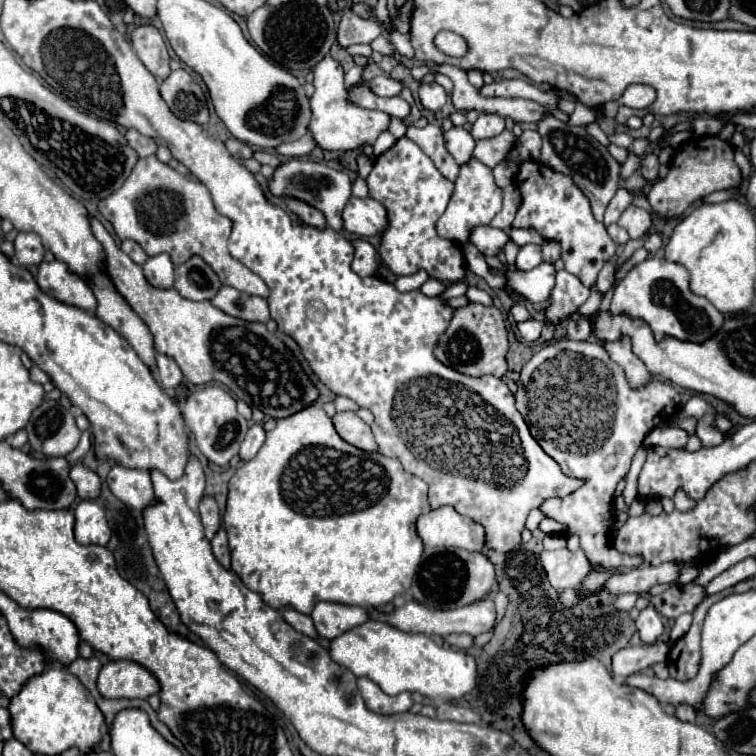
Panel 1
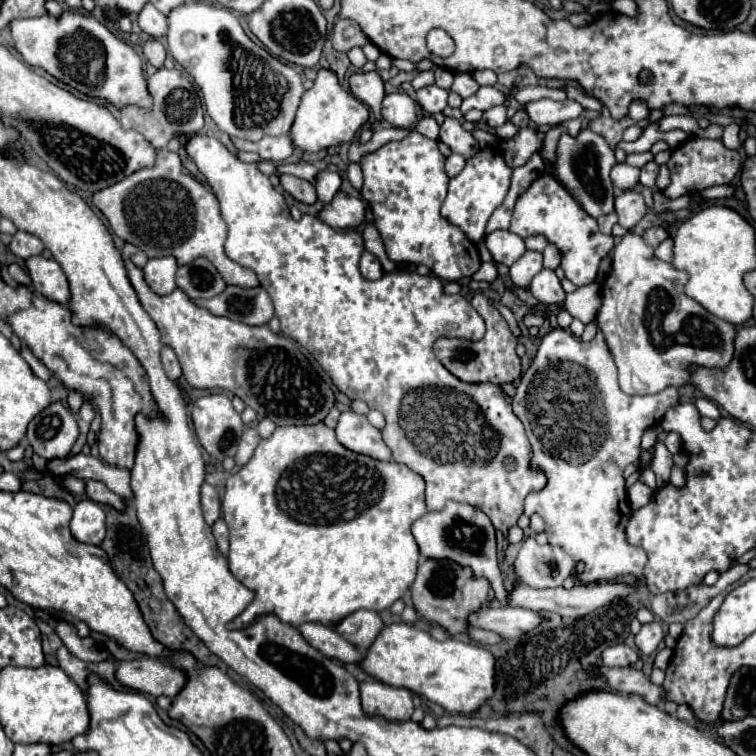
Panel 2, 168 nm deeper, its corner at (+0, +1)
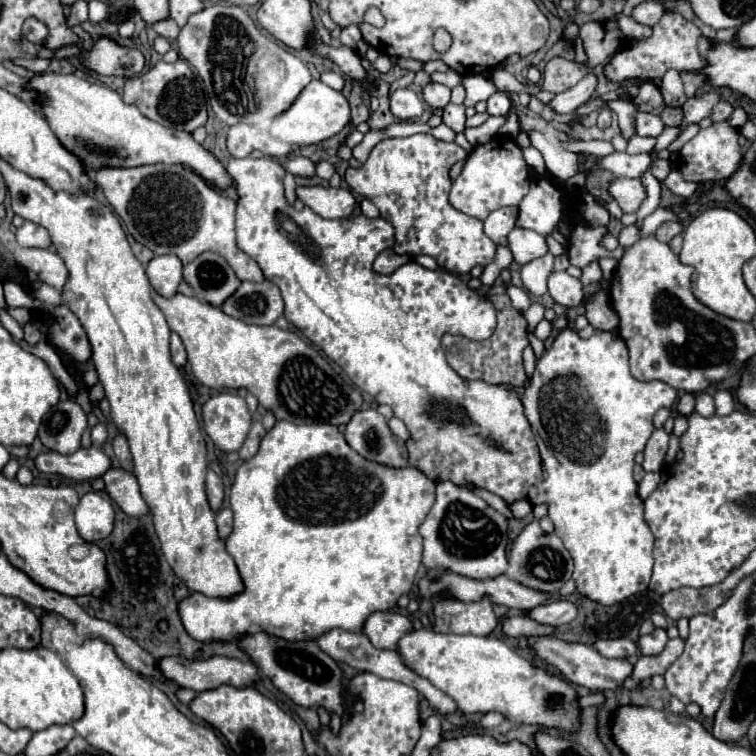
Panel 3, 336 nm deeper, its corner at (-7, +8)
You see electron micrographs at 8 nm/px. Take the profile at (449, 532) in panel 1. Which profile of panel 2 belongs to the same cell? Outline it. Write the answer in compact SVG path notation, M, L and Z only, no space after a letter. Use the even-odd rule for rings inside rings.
M451 501L443 511L429 511L423 517L419 517L413 523L411 531L419 545L421 555L433 559L451 559L459 565L469 565L477 577L489 579L497 601L501 605L507 603L507 591L503 587L501 571L497 565L497 553L495 553L495 529L483 511L471 505Z

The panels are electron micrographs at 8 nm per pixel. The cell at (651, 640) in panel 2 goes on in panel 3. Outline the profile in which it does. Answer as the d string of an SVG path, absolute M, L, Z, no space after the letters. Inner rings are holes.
M656 628L652 634L646 634L646 636L640 636L638 640L638 648L642 652L642 656L656 656L664 650L668 642L668 636L666 636L666 630L662 628Z

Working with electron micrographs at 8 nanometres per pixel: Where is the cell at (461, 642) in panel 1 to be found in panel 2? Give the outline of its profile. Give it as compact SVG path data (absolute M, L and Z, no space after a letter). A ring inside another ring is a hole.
M469 627L467 629L467 635L473 643L479 643L479 645L495 645L499 641L503 641L497 633L493 631L485 631L485 629L477 629L477 627Z

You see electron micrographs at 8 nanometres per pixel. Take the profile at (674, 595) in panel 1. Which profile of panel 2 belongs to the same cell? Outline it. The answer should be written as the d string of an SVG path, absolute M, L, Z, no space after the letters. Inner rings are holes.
M735 565L731 571L725 571L713 587L699 583L699 587L687 587L683 591L669 591L663 595L655 595L653 613L665 623L685 623L693 619L715 595L719 595L727 585L737 581L741 575L749 571L747 565Z

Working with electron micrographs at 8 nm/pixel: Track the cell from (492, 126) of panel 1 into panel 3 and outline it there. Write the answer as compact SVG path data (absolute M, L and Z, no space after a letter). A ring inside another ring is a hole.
M496 92L488 98L488 114L490 116L504 116L508 114L508 110L512 108L512 102L510 102L510 96L504 94L504 92Z

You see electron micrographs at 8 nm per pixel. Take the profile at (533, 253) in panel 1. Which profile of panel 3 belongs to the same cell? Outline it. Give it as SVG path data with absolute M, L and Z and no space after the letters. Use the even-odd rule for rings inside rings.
M548 252L546 256L542 258L536 258L528 264L522 266L522 282L524 282L524 288L536 296L542 296L548 292L546 288L546 280L552 272L552 264L554 264L554 256Z

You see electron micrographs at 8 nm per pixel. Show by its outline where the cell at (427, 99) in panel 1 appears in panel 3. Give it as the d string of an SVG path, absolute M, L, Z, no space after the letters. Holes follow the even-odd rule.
M430 82L422 90L422 98L428 102L430 108L444 108L450 102L450 88L446 88L444 84Z

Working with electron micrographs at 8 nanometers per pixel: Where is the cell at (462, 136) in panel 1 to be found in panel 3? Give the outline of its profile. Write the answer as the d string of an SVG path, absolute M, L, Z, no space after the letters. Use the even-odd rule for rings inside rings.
M448 104L444 106L444 114L442 114L442 122L446 126L450 126L454 132L464 132L464 122L466 122L466 114L464 114L464 106L460 104Z

